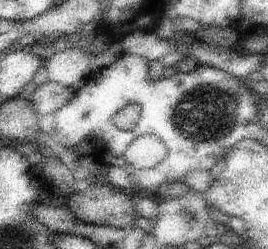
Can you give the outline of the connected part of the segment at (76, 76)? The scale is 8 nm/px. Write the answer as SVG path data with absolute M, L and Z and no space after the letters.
M73 46L56 53L44 61L49 80L56 84L70 86L75 91L82 89L90 78L94 55L81 46Z

